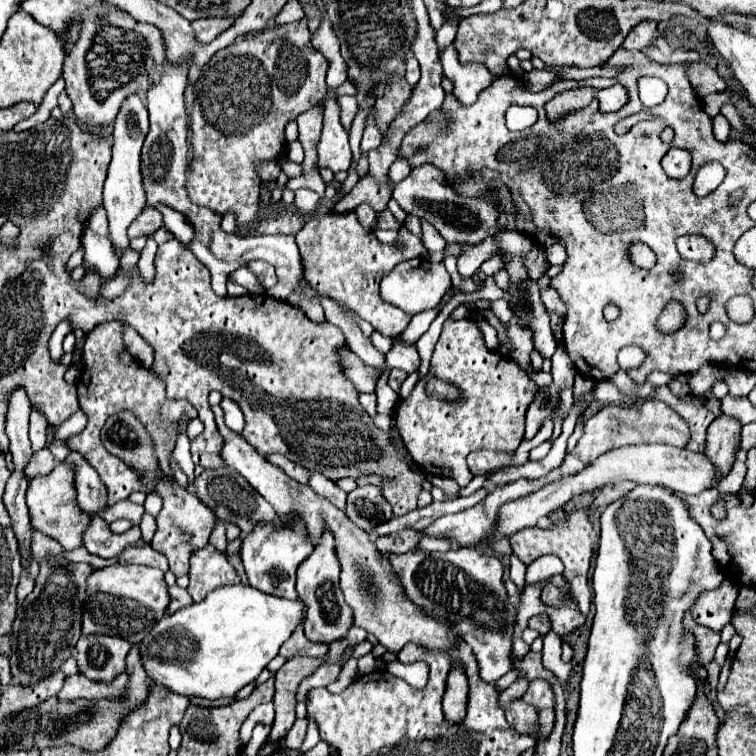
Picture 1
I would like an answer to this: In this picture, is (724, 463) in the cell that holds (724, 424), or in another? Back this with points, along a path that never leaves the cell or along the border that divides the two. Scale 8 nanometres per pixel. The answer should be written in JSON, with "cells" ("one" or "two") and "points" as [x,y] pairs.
{"cells":"one","points":[[724,444]]}

